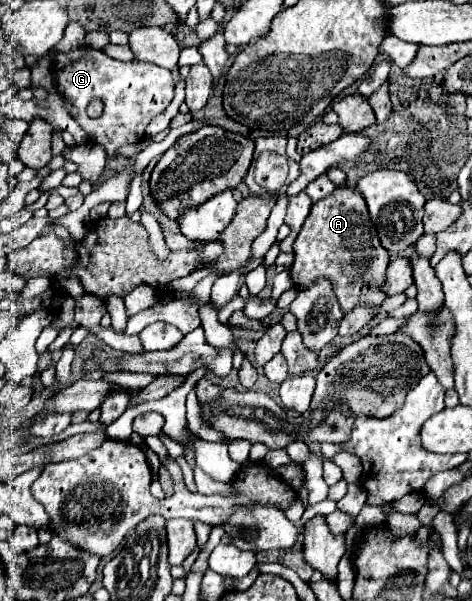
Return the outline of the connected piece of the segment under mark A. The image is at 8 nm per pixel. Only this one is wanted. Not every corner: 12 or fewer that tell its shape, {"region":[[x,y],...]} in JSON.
{"region":[[363,195],[313,203],[293,243],[295,287],[333,279],[343,313],[379,305],[389,253]]}

